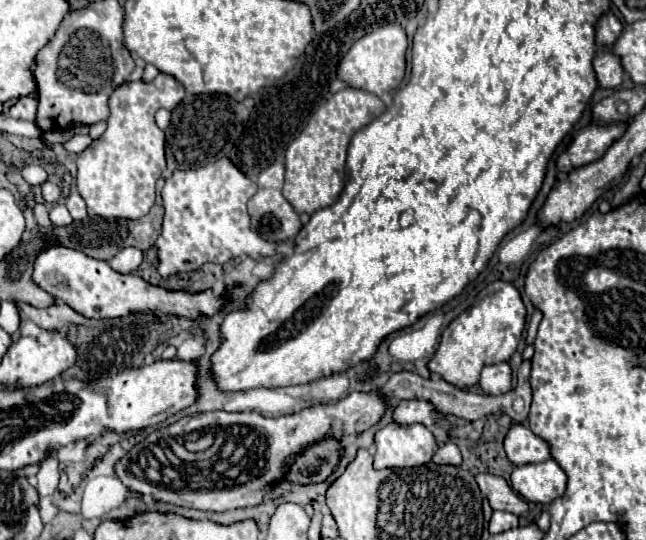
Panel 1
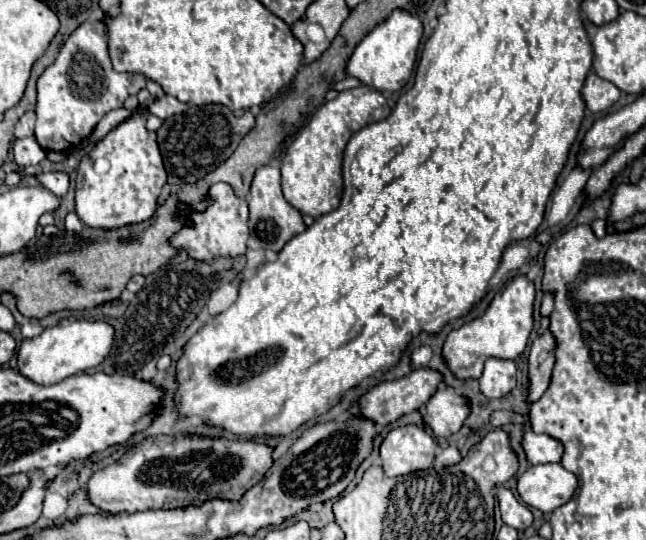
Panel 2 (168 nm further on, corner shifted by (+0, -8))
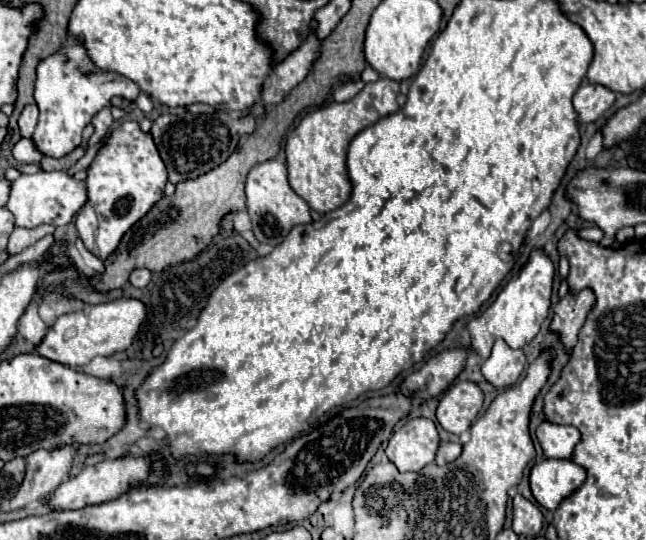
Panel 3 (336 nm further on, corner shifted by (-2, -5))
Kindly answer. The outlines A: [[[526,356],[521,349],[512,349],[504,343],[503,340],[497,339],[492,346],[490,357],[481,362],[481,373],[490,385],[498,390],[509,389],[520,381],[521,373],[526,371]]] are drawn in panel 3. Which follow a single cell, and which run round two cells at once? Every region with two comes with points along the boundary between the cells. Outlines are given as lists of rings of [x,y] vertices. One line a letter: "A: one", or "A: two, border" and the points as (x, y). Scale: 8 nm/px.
A: one

